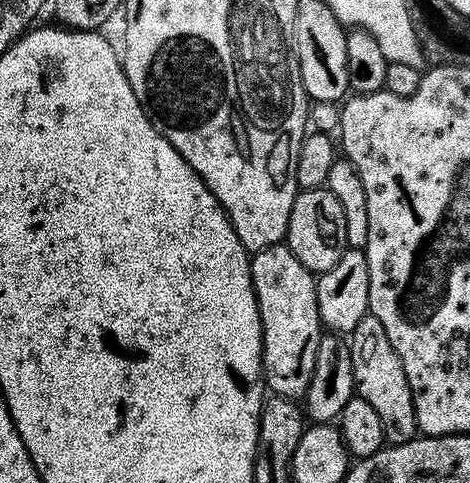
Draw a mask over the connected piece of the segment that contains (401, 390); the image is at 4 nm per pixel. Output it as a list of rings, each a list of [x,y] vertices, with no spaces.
[[[369,314],[360,318],[360,322],[356,322],[356,330],[348,333],[348,347],[352,358],[355,393],[364,398],[364,402],[369,402],[376,414],[380,414],[387,441],[390,444],[403,444],[415,439],[419,430],[412,390],[408,386],[408,374],[404,374],[404,362],[400,362],[400,354],[396,354],[392,342],[388,342],[388,334],[384,334],[380,318]]]

